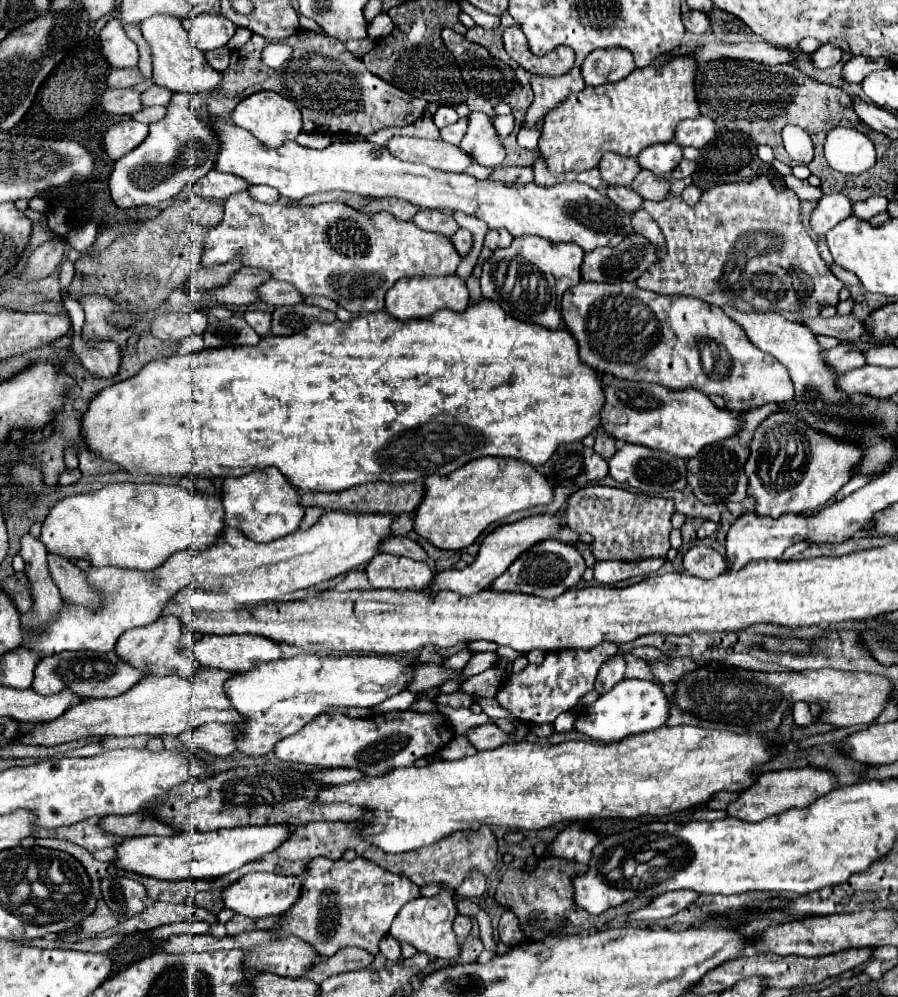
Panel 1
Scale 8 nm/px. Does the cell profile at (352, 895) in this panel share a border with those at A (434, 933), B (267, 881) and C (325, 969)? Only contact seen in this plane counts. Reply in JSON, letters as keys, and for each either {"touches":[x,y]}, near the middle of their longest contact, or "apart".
{"A":{"touches":[399,911]},"B":{"touches":[297,900]},"C":{"touches":[351,946]}}

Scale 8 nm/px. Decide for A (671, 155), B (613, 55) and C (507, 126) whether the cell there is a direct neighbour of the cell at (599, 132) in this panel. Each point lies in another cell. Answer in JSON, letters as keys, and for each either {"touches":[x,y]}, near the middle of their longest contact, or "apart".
{"A":{"touches":[652,145]},"B":{"touches":[611,83]},"C":"apart"}

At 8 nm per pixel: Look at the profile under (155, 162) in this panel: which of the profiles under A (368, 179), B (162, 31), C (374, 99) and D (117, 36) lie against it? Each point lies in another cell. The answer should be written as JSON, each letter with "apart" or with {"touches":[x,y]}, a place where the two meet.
{"A":{"touches":[215,137]},"B":{"touches":[184,91]},"C":{"touches":[190,104]},"D":"apart"}

